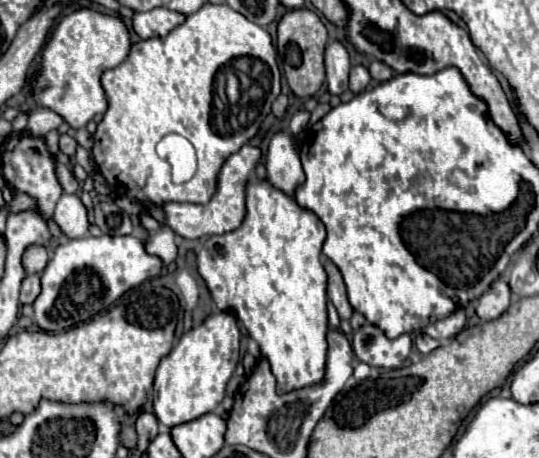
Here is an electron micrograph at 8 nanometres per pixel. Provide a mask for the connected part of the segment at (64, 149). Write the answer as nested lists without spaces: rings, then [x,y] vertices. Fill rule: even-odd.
[[[62,134],[62,136],[60,136],[60,152],[62,152],[62,154],[74,158],[76,146],[78,146],[78,144],[76,144],[76,140],[74,140],[72,136],[68,136],[68,134]]]

